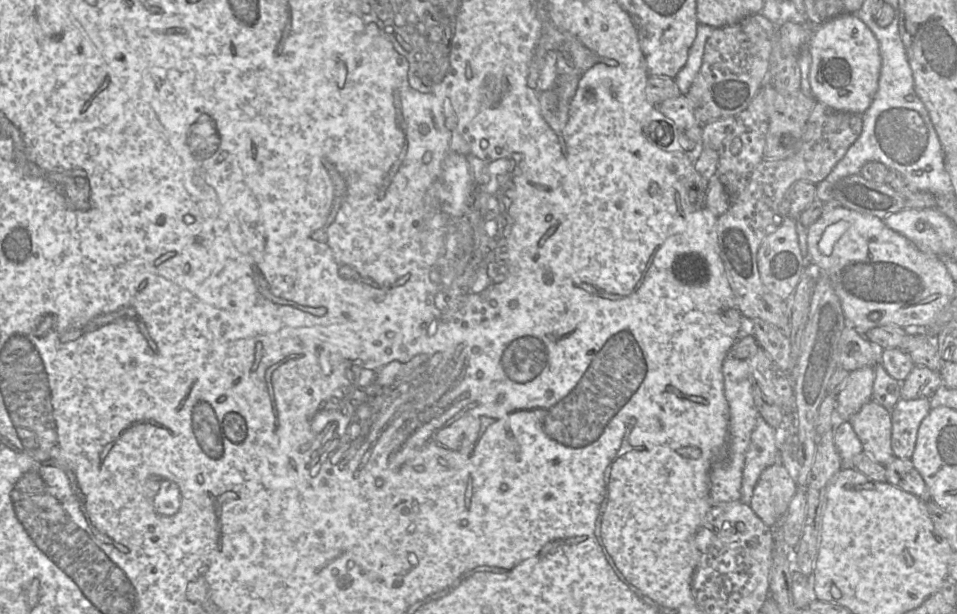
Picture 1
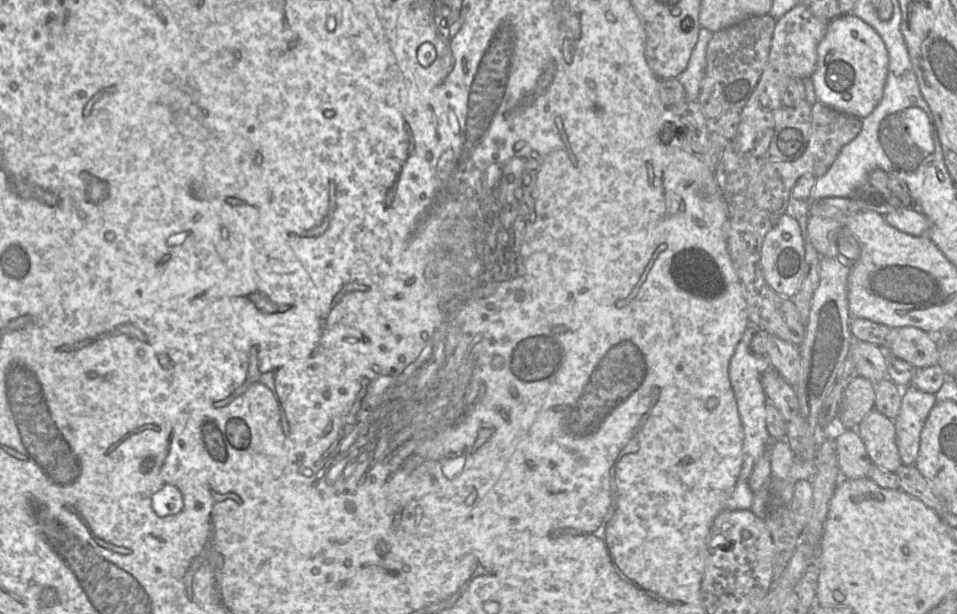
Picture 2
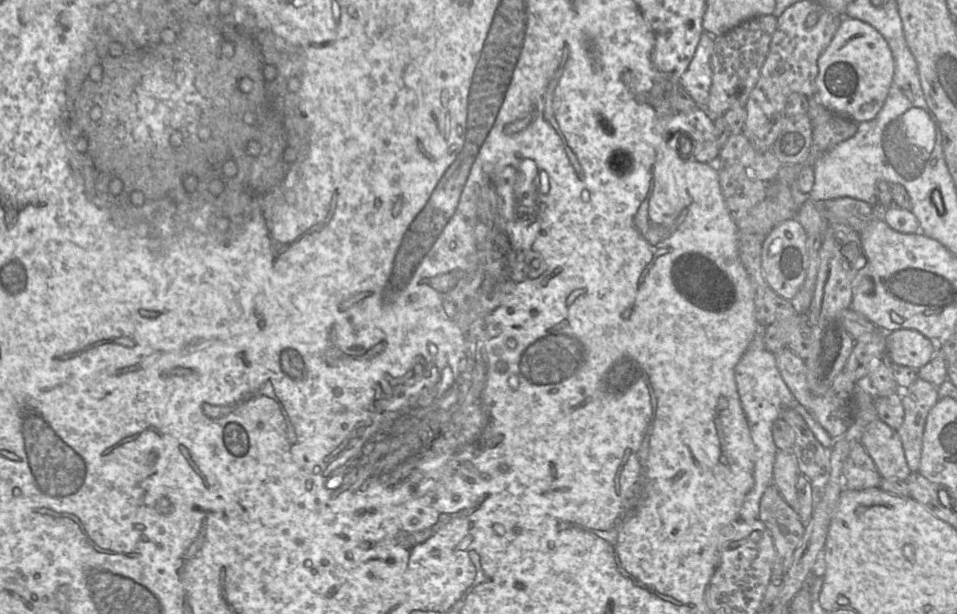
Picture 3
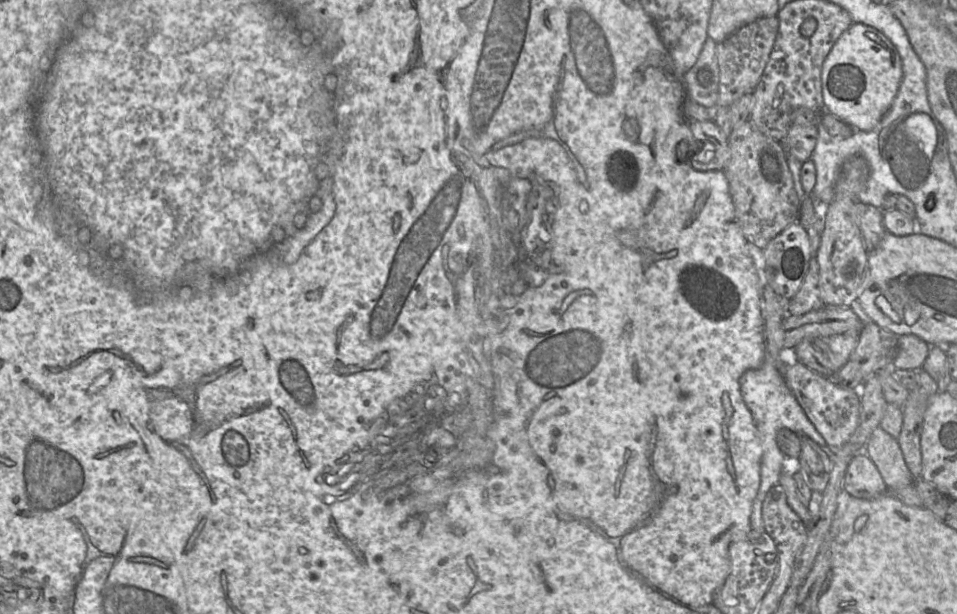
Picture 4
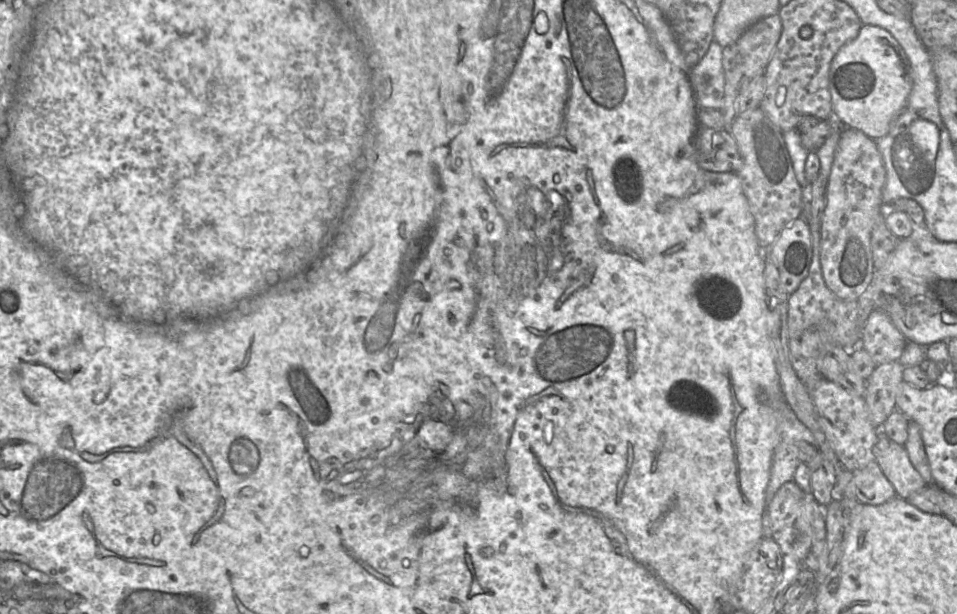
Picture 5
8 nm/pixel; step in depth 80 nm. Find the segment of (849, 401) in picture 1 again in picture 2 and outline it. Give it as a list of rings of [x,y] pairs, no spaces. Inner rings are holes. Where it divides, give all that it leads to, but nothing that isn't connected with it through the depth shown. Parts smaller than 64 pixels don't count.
[[[859,375],[844,388],[838,419],[846,429],[856,430],[861,421],[874,409],[874,385]]]

